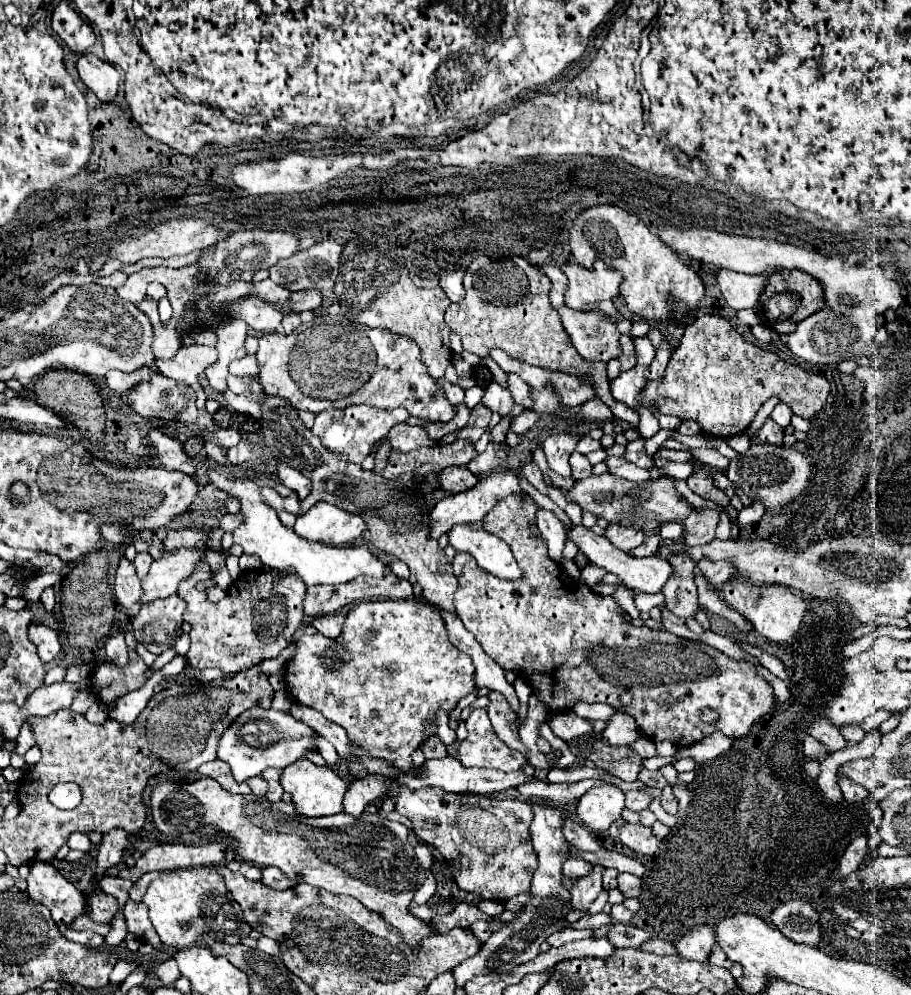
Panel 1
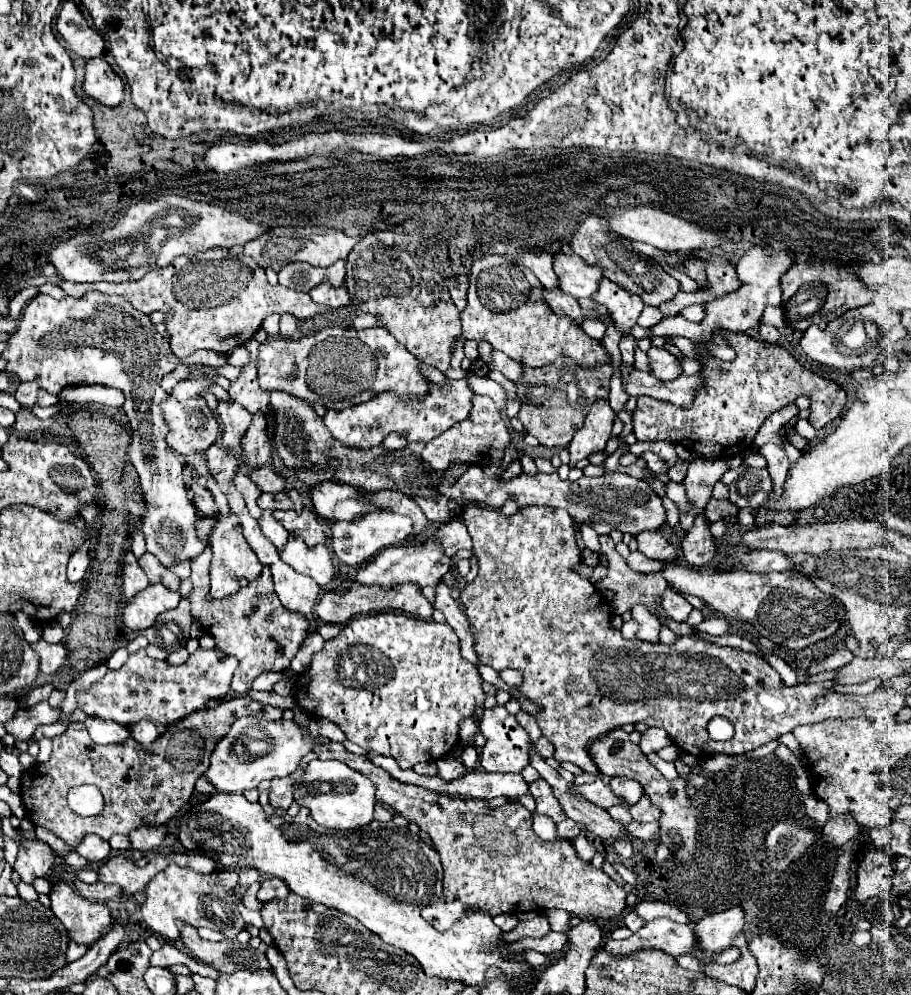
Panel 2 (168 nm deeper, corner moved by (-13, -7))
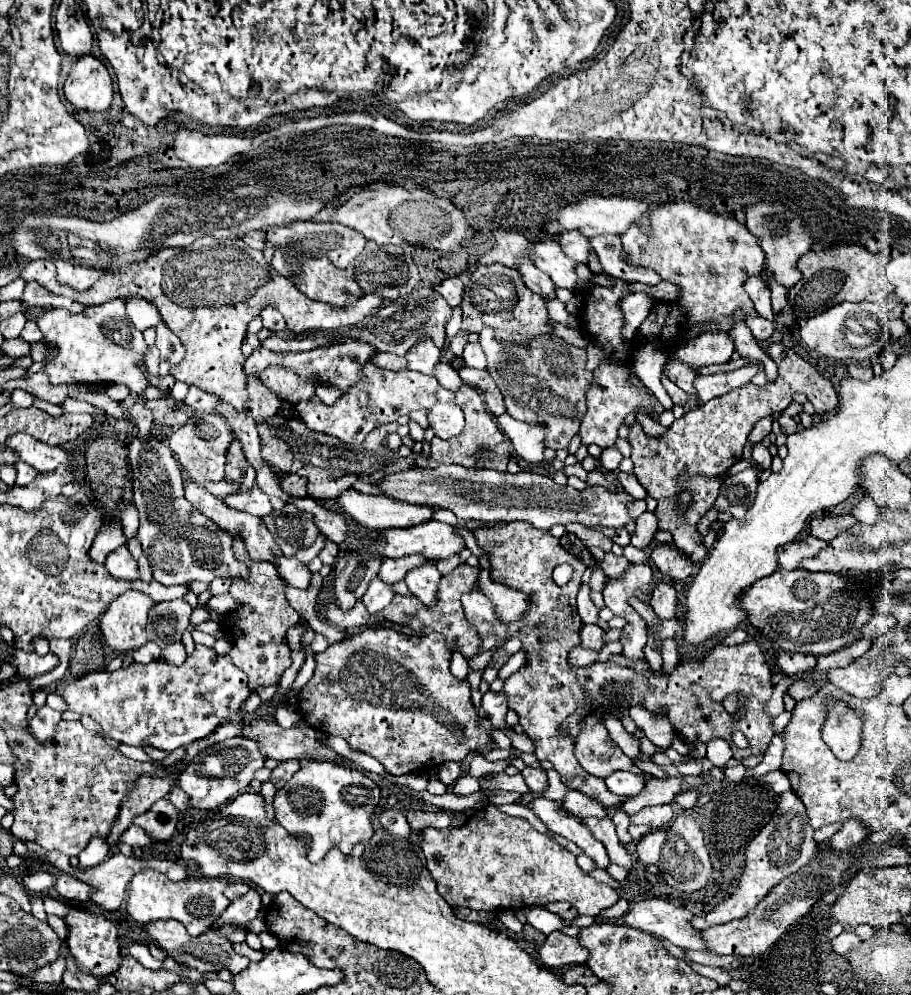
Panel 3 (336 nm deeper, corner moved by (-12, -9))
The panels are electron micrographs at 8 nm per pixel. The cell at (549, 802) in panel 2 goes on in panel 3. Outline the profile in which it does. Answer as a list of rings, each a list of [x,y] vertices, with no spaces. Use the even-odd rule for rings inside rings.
[[[526,766],[526,768],[522,770],[522,776],[524,776],[530,792],[542,794],[544,790],[548,790],[548,776],[546,776],[546,772],[540,772],[540,770],[534,770],[534,768]]]

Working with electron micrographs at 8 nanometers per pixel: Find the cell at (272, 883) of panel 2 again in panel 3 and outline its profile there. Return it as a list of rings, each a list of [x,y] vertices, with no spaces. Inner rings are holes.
[[[250,888],[248,894],[230,902],[226,912],[222,914],[222,920],[218,920],[218,926],[226,924],[226,922],[232,922],[232,920],[234,922],[246,922],[246,920],[256,918],[258,912],[260,912],[260,904],[262,904],[260,892],[256,888]]]

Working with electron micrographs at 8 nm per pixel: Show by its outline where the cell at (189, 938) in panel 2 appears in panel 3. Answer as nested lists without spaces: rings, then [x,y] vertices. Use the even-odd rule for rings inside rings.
[[[160,920],[160,922],[154,922],[154,924],[146,924],[146,930],[150,934],[150,940],[156,942],[162,950],[166,950],[168,956],[184,962],[188,968],[194,968],[202,974],[206,972],[218,972],[222,968],[230,970],[232,974],[238,974],[238,966],[244,962],[244,958],[240,958],[234,950],[232,950],[232,944],[222,944],[222,936],[218,934],[212,934],[212,932],[204,932],[200,936],[190,936],[184,928],[182,922],[178,920]]]

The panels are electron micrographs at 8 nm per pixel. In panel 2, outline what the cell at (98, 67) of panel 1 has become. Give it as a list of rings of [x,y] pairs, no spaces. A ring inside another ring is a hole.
[[[91,58],[85,64],[83,92],[105,106],[119,106],[123,98],[123,80],[103,58]]]

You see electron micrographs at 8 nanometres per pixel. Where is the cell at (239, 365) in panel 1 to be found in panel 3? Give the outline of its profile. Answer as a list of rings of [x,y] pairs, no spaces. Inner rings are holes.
[[[160,322],[156,326],[156,346],[160,350],[160,376],[168,376],[170,370],[184,360],[184,344],[164,322]]]

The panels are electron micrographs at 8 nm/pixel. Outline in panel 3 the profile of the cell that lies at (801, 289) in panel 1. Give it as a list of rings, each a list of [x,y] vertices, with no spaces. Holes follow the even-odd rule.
[[[838,246],[822,252],[808,252],[800,258],[798,270],[802,274],[800,282],[788,290],[788,306],[794,310],[798,320],[808,320],[810,316],[818,316],[828,308],[840,302],[878,302],[884,300],[894,286],[886,280],[884,270],[890,258],[890,250],[882,250],[878,254],[870,254],[860,246]]]

